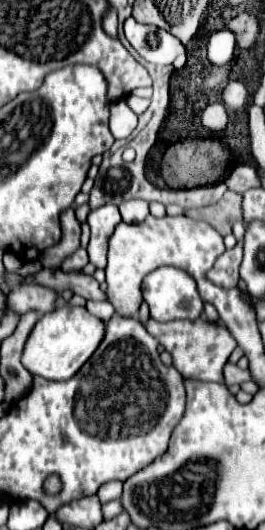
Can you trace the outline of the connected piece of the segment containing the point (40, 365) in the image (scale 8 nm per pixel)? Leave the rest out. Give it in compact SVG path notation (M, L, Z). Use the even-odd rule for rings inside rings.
M67 304L59 306L37 320L25 344L23 366L33 376L43 376L47 380L67 380L95 352L95 348L99 346L99 340L103 338L103 332L105 332L105 324L93 314L89 314L85 308L73 308Z

